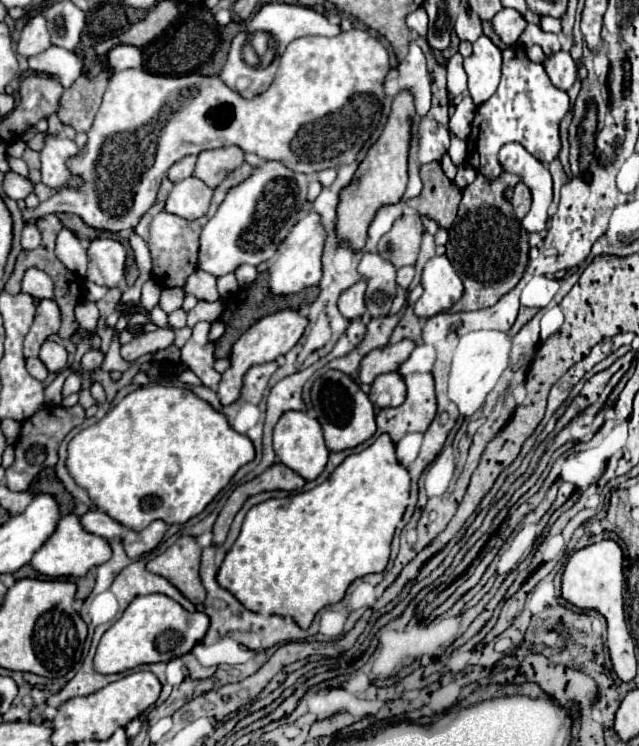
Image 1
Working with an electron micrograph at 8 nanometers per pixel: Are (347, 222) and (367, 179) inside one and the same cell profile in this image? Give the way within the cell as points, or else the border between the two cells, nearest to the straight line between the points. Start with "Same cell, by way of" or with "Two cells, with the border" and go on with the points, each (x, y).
Same cell, by way of (363, 201)

